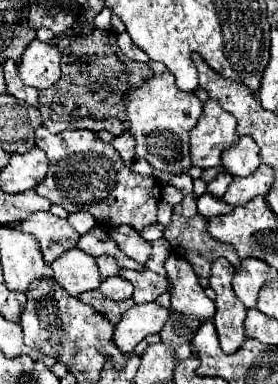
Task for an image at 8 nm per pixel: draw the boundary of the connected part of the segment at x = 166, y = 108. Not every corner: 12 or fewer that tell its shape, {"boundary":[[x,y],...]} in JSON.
{"boundary":[[167,72],[125,100],[135,152],[187,174],[203,112]]}

